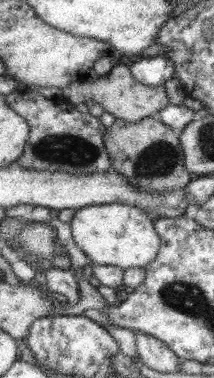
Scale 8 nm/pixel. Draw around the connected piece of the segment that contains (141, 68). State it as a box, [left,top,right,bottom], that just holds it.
[130,56,173,85]

